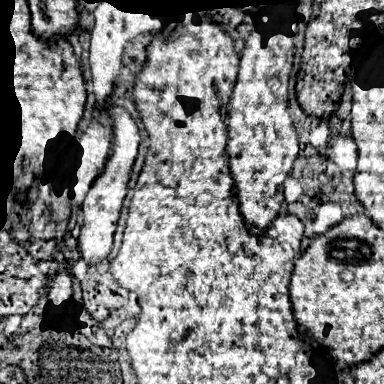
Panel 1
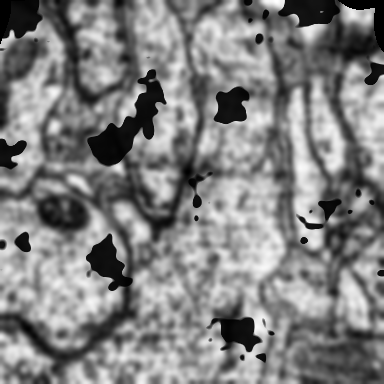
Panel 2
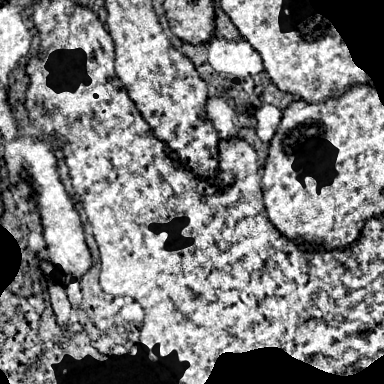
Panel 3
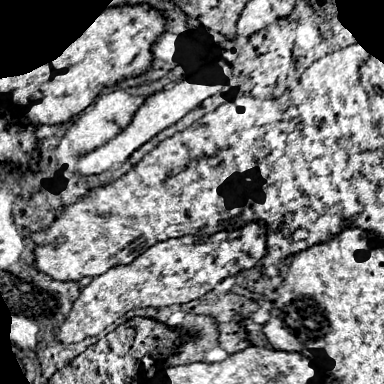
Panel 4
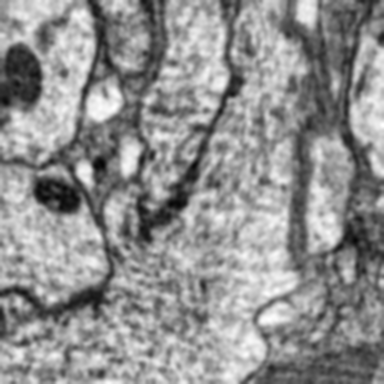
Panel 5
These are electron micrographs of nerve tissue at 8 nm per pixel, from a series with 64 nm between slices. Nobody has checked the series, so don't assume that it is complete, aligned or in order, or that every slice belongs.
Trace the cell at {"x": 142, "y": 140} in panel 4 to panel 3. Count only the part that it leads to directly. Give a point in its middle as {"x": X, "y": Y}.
{"x": 27, "y": 158}

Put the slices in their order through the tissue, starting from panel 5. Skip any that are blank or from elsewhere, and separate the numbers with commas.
5, 3, 1, 2, 4

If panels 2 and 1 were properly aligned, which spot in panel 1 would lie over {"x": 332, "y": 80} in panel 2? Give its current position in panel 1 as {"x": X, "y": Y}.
{"x": 91, "y": 94}

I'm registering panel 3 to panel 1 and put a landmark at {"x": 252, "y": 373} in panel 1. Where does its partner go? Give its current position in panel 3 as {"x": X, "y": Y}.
{"x": 270, "y": 307}

